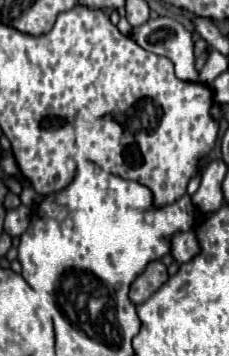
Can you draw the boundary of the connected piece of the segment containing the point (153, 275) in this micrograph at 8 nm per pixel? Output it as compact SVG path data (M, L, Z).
M150 262L146 266L146 270L130 286L130 300L132 300L132 304L138 306L138 304L146 302L166 280L168 280L166 266L162 262Z

